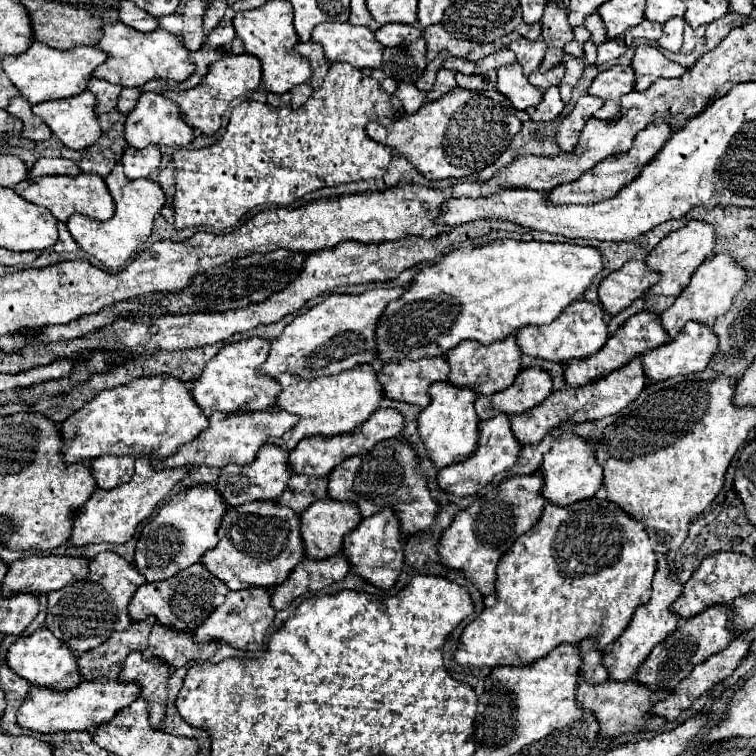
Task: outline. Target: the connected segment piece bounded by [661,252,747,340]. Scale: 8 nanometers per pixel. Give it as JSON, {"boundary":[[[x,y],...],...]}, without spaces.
{"boundary":[[[727,252],[715,254],[711,260],[703,262],[703,264],[695,270],[695,274],[691,276],[689,286],[677,296],[675,304],[661,314],[663,328],[667,328],[671,340],[681,332],[681,328],[683,328],[689,320],[703,322],[703,324],[709,324],[709,326],[711,326],[711,324],[717,320],[717,316],[725,314],[725,312],[731,308],[733,298],[739,294],[739,290],[743,288],[745,280],[747,280],[747,270],[743,270],[743,266],[739,266],[739,262],[733,260],[733,256],[727,254]]]}

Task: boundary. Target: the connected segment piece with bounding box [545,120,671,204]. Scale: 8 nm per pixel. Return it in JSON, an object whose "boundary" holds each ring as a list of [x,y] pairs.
{"boundary":[[[657,120],[655,124],[643,128],[635,136],[633,148],[629,152],[607,156],[605,160],[601,160],[597,166],[593,166],[591,170],[587,170],[577,180],[561,184],[561,186],[553,188],[551,192],[547,192],[545,194],[547,200],[553,202],[553,204],[577,204],[577,202],[581,202],[581,204],[593,204],[593,202],[599,202],[599,200],[605,200],[605,198],[613,198],[623,186],[627,186],[633,178],[639,176],[639,172],[643,170],[643,166],[647,166],[653,160],[653,156],[663,148],[663,144],[669,138],[669,134],[671,134],[669,124],[665,120]]]}

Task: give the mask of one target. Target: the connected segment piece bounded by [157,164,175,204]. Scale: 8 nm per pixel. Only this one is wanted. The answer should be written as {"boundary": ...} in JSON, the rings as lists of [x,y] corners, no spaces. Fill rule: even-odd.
{"boundary":[[[169,164],[169,166],[165,166],[165,168],[161,170],[161,174],[159,174],[159,178],[157,178],[157,182],[161,184],[161,188],[163,188],[169,204],[171,204],[171,198],[173,198],[173,192],[175,192],[175,190],[173,190],[173,186],[175,186],[173,174],[175,174],[175,170],[173,170],[173,166]]]}

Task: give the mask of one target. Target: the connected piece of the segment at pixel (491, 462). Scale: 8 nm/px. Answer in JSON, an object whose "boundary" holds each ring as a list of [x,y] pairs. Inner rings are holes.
{"boundary":[[[497,414],[495,418],[491,420],[485,420],[479,424],[479,444],[477,444],[477,450],[463,462],[459,464],[451,464],[447,468],[443,468],[439,472],[439,486],[445,490],[445,492],[451,492],[455,496],[469,496],[469,494],[475,494],[477,490],[481,490],[485,484],[489,484],[499,472],[511,468],[517,458],[519,458],[519,452],[523,448],[523,444],[513,436],[513,430],[511,430],[511,418],[507,414]]]}

